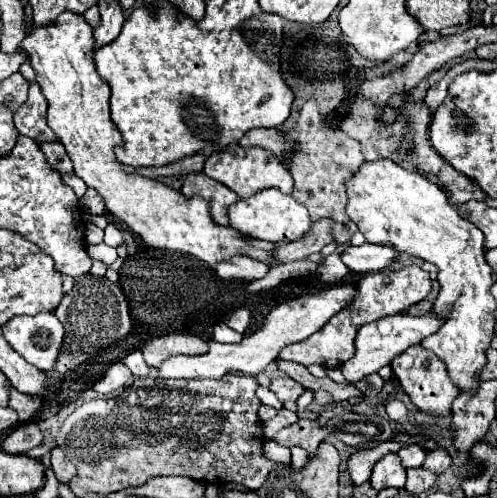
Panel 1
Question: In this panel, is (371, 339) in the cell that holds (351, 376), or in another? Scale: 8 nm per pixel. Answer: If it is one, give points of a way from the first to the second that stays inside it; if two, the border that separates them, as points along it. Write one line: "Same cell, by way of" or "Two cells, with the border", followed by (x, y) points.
Same cell, by way of (363, 358)

